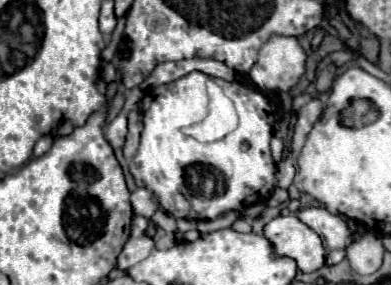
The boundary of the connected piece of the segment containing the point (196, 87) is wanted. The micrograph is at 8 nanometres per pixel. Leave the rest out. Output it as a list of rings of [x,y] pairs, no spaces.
[[[193,71],[173,83],[151,87],[145,91],[141,101],[141,113],[143,113],[143,131],[141,131],[141,145],[137,155],[129,161],[129,171],[137,181],[143,181],[145,189],[151,191],[157,197],[159,207],[163,207],[169,215],[175,219],[215,219],[227,211],[239,211],[249,205],[255,205],[267,201],[269,193],[275,187],[275,161],[269,151],[269,141],[273,137],[273,123],[276,121],[276,104],[271,102],[259,91],[239,83],[239,81],[223,81],[215,79],[215,83],[225,91],[227,97],[233,99],[237,109],[237,129],[229,133],[227,137],[215,141],[215,143],[199,143],[193,137],[187,137],[181,133],[181,127],[193,125],[197,119],[203,119],[207,115],[207,75],[201,71]]]

